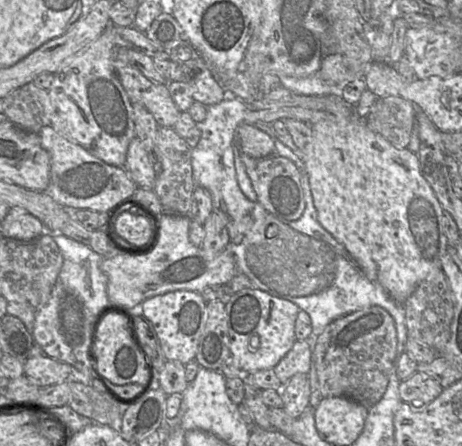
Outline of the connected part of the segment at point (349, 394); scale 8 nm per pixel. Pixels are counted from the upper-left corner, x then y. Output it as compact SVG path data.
M369 306L332 321L312 342L312 363L321 395L346 397L370 409L387 389L396 348L395 322L380 306Z

